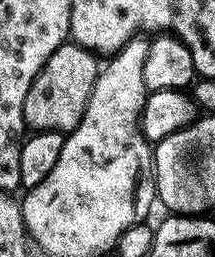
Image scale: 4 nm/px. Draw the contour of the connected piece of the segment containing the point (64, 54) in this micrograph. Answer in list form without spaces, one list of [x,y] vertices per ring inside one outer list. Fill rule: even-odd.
[[[69,41],[54,49],[42,65],[38,77],[30,85],[24,102],[24,122],[33,132],[37,131],[73,131],[86,113],[86,105],[94,89],[94,83],[100,75],[101,60],[96,60],[88,47],[75,41]]]

